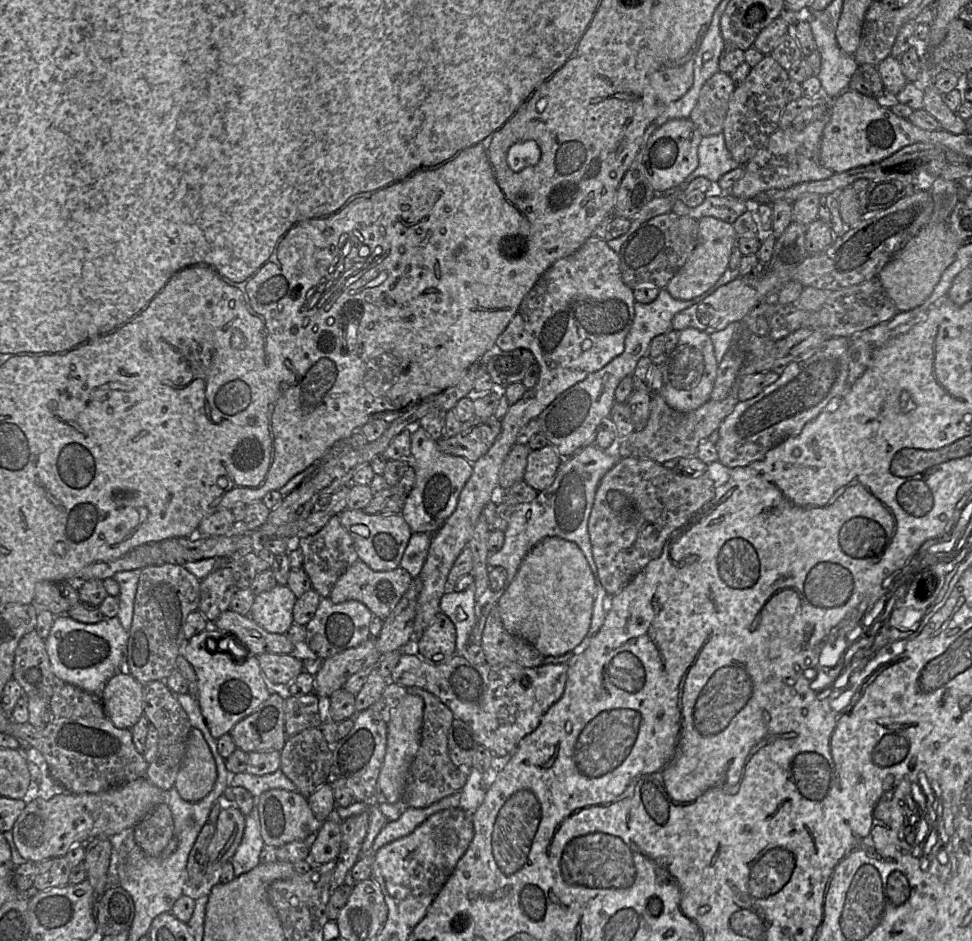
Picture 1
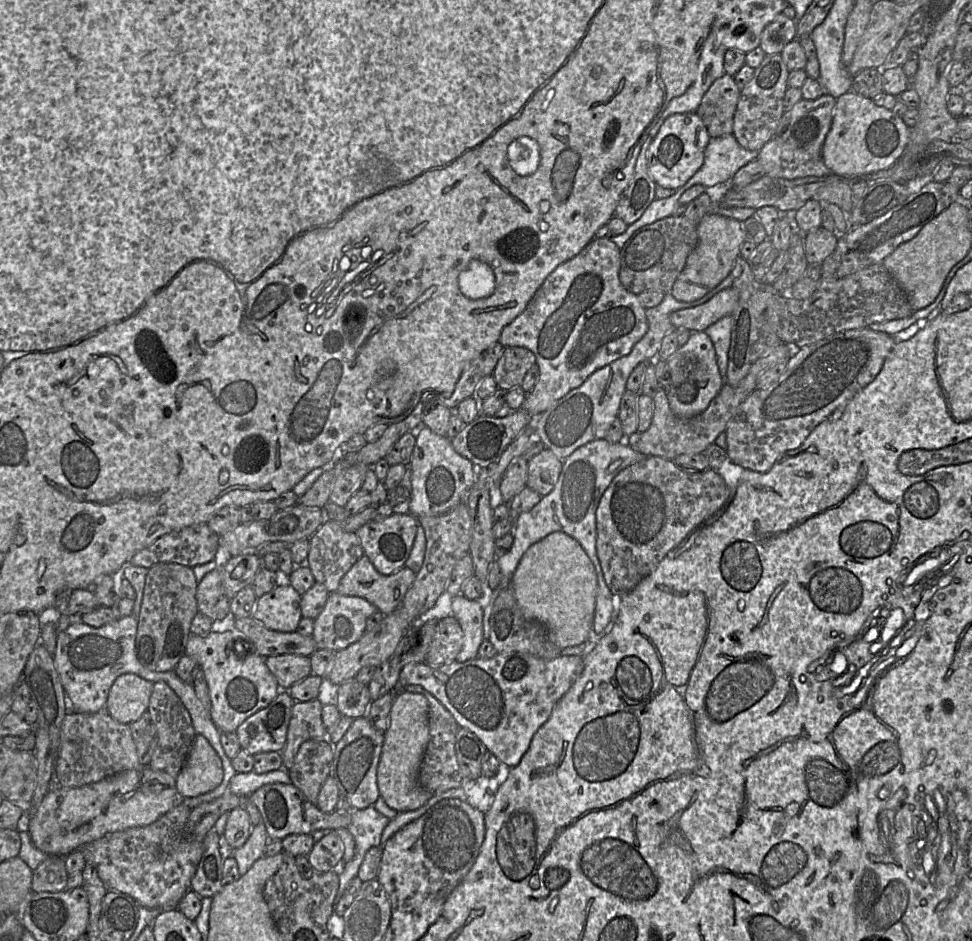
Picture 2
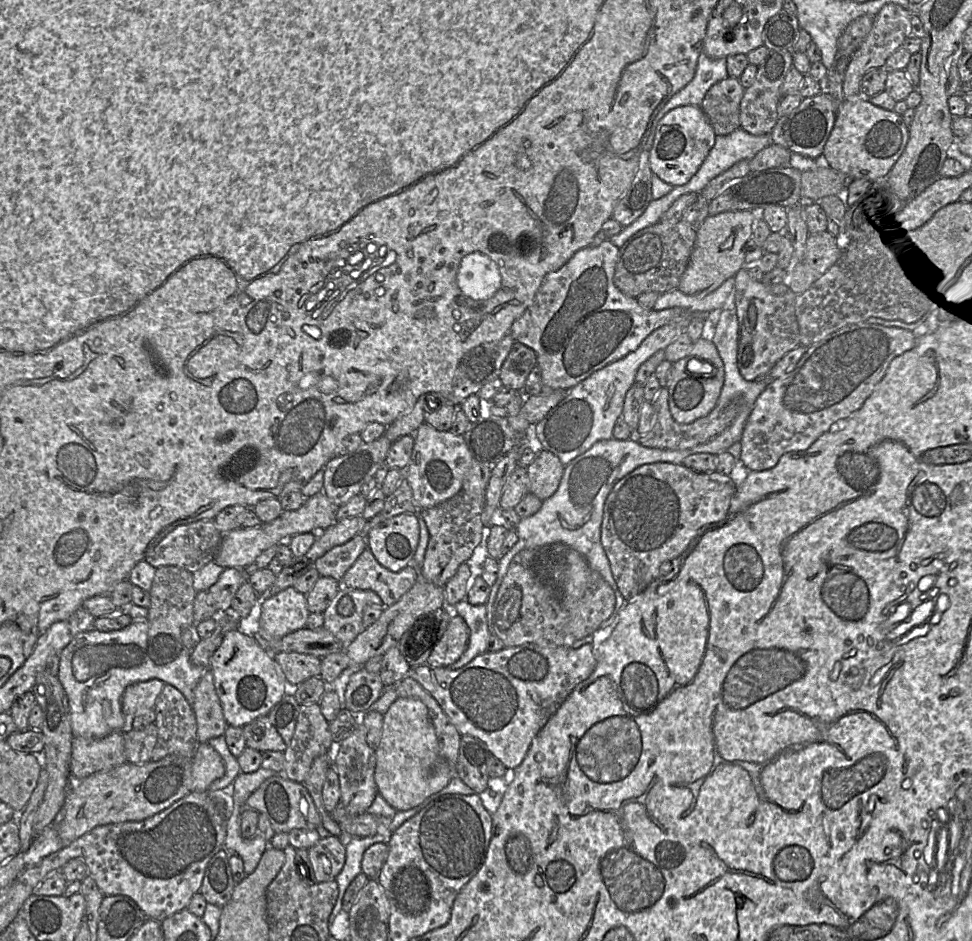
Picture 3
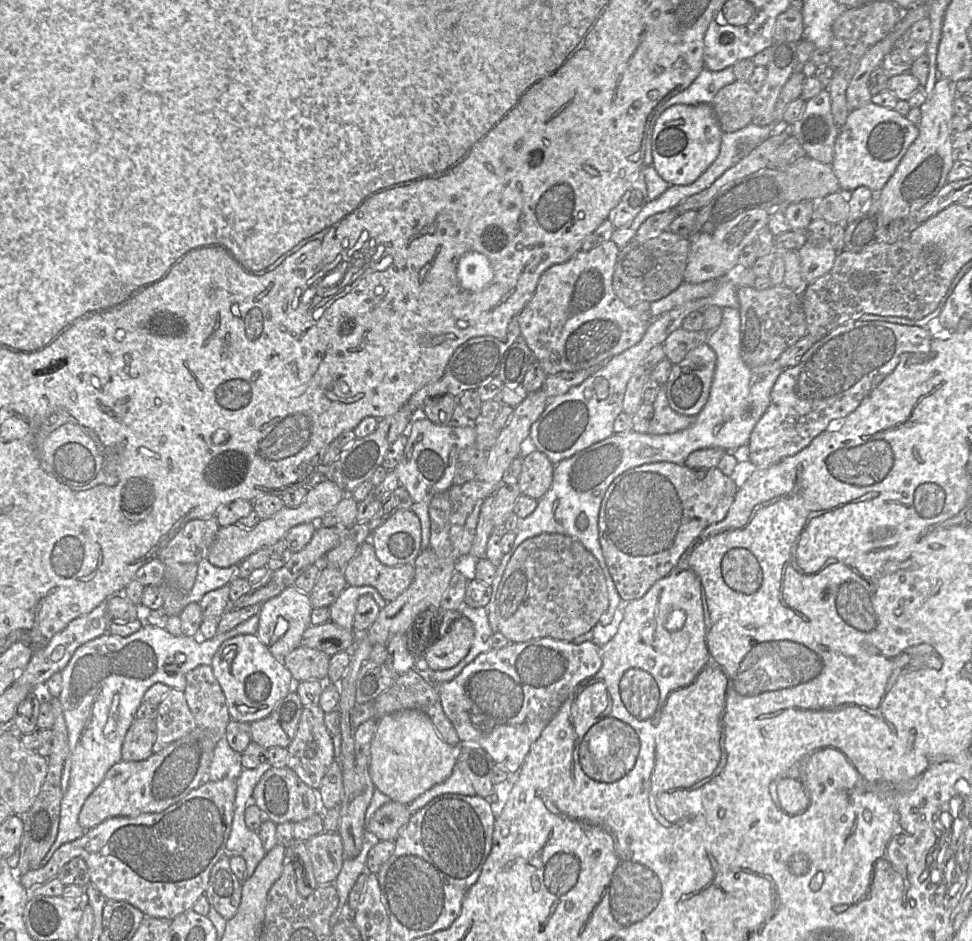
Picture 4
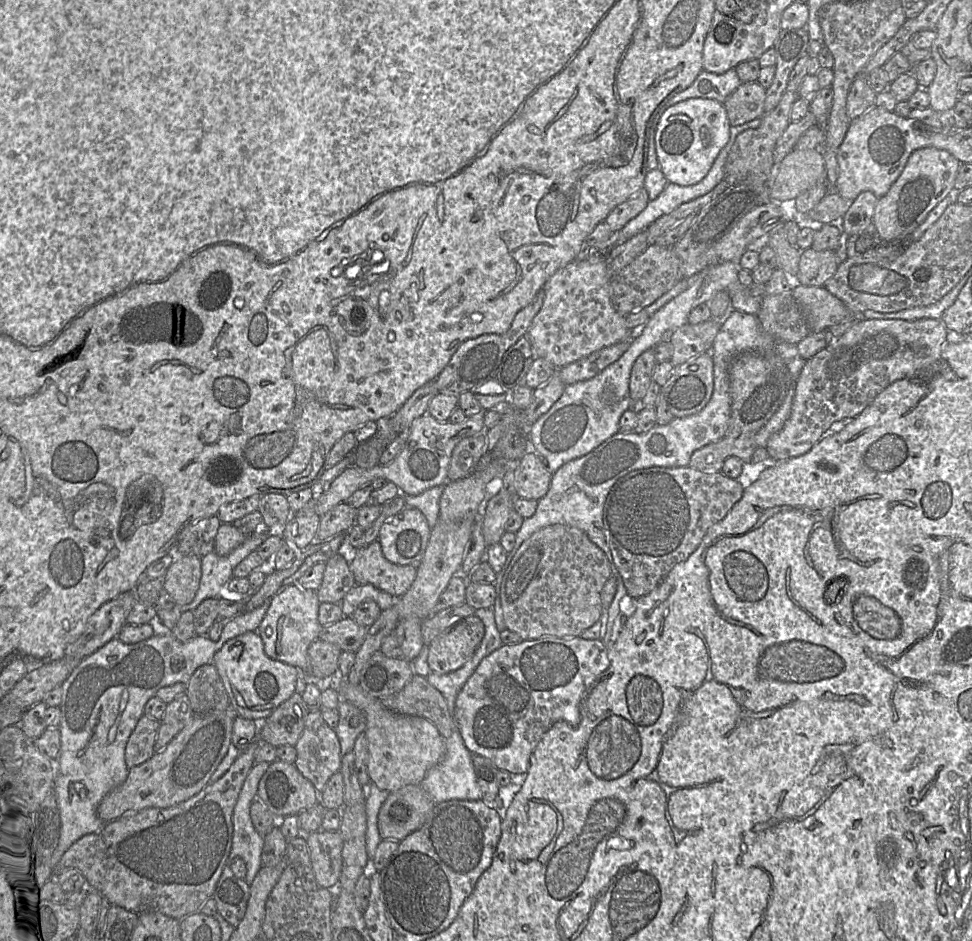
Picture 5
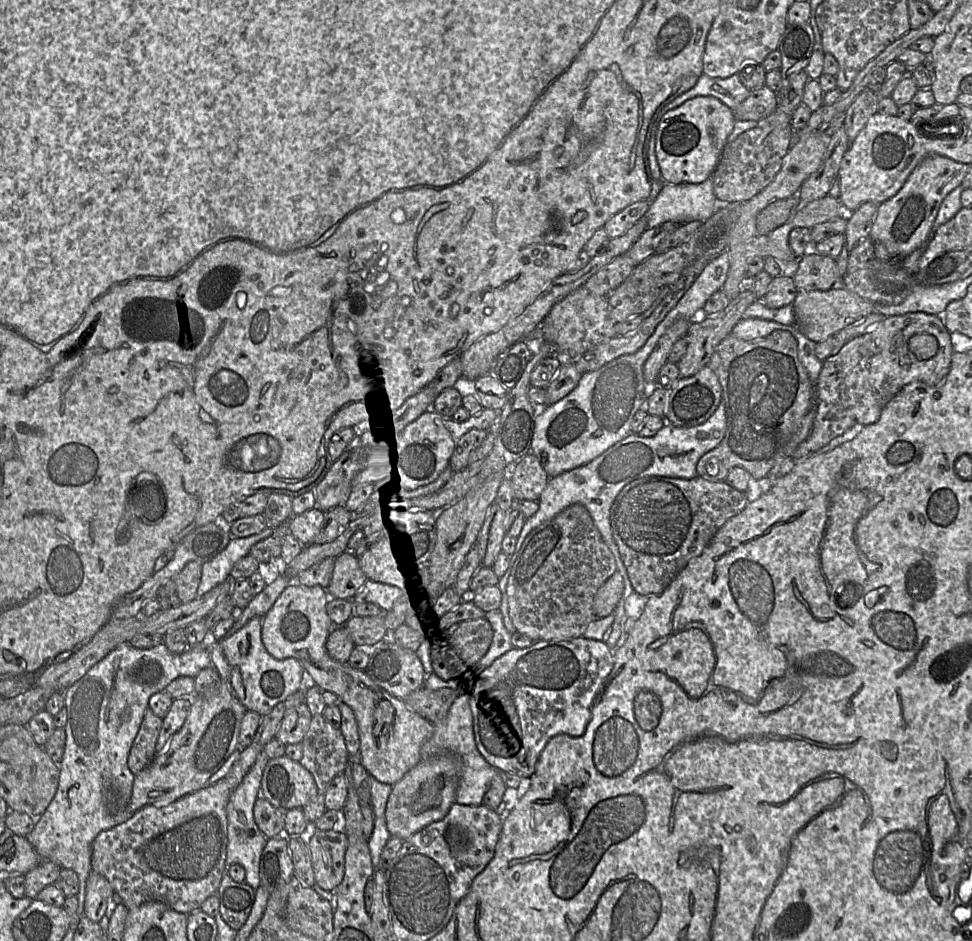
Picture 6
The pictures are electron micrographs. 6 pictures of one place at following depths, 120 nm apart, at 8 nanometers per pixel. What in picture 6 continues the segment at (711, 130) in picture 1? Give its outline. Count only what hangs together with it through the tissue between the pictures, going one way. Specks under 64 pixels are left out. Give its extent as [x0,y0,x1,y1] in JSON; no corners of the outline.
[735,85,778,121]

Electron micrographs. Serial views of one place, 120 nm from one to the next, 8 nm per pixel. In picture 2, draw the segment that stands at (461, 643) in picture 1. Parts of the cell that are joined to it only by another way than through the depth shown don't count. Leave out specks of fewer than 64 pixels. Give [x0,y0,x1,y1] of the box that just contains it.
[452,594,484,662]

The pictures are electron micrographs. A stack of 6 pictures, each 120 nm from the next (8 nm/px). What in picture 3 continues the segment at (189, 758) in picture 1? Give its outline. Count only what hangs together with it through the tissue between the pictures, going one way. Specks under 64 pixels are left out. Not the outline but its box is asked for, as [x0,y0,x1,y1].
[192,743,225,791]

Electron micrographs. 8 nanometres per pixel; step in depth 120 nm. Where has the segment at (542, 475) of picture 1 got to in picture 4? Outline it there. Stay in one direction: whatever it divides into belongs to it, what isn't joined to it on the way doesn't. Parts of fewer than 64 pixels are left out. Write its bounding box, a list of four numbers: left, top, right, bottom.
[518,450,555,500]

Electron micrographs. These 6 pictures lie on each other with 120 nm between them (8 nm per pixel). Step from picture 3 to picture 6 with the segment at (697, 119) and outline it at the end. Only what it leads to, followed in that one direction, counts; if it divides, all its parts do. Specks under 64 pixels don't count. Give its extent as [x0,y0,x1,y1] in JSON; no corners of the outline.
[656,96,734,184]

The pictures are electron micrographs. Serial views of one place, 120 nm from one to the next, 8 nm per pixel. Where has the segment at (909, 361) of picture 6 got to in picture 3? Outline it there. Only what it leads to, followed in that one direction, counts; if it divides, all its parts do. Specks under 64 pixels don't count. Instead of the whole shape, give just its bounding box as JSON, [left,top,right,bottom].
[740,322,917,471]

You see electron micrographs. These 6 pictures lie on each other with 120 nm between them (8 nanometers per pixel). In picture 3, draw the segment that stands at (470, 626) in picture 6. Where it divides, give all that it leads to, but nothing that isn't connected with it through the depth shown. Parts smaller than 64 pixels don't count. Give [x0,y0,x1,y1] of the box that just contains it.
[427,616,470,667]

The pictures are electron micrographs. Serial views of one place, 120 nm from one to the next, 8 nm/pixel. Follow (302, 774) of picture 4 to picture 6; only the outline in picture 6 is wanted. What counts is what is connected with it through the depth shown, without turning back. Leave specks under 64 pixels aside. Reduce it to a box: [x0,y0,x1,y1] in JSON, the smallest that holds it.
[299,715,351,793]

